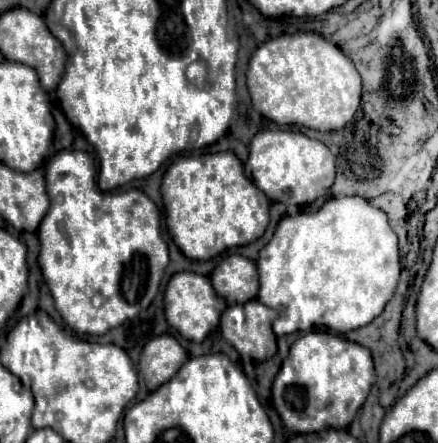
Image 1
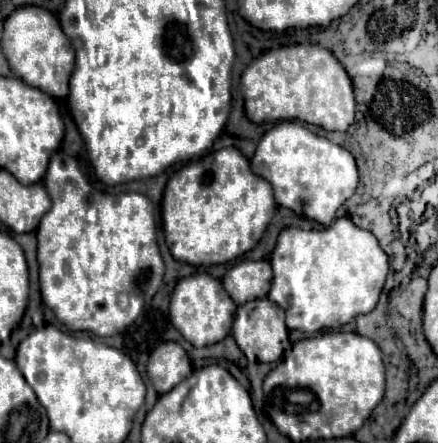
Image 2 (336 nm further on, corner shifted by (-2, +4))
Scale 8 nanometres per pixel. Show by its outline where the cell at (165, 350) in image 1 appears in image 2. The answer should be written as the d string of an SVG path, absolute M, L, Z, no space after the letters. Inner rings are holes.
M165 341L153 349L147 363L147 375L157 393L167 393L179 381L191 375L191 359L175 341Z

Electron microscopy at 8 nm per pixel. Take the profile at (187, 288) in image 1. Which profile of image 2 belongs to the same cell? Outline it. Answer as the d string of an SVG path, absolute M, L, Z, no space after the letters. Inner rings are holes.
M197 273L183 277L173 295L171 295L171 305L169 305L169 315L171 323L175 329L195 347L205 347L211 343L221 341L229 331L235 315L235 303L229 299L227 291L223 289L221 281L211 277L209 273Z

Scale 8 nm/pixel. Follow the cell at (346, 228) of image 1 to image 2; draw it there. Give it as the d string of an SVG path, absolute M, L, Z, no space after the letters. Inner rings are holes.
M339 217L325 229L311 229L311 231L299 227L283 229L271 253L271 265L273 265L273 283L269 299L277 303L281 309L285 309L287 327L305 333L319 333L323 329L339 329L339 325L351 323L355 317L373 311L373 307L379 301L379 293L385 285L385 277L389 271L389 257L379 247L379 241L371 231L357 227L349 217Z

